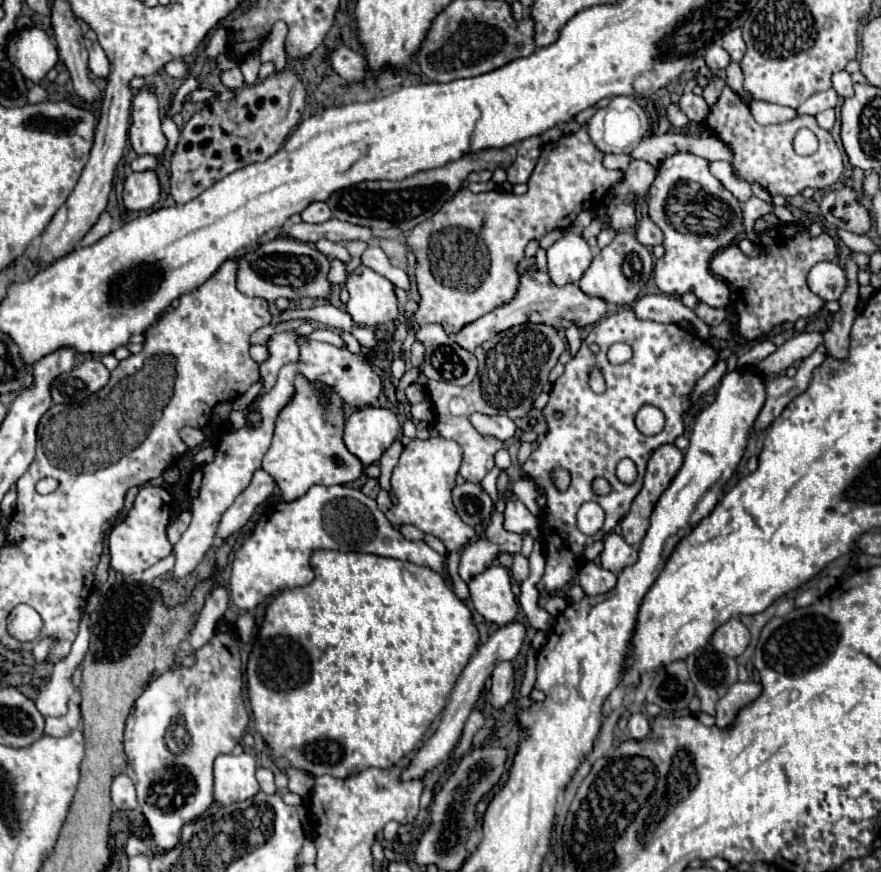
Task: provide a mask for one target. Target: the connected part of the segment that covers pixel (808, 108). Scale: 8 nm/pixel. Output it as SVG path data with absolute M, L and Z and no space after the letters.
M836 90L818 92L818 94L810 96L810 98L798 108L798 114L812 114L812 116L816 116L816 114L822 112L822 110L836 108L836 104L838 104L838 94L836 94Z

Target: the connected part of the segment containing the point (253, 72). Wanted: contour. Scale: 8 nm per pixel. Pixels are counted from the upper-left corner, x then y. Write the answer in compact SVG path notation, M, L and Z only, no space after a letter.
M252 52L240 66L242 74L244 74L244 84L246 86L252 86L258 78L258 68L260 68L260 58L258 58L258 52Z

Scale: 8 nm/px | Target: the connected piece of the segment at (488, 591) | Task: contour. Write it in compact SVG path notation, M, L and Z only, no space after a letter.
M490 566L468 582L474 608L490 622L506 626L518 616L518 602L510 590L510 574L504 566Z

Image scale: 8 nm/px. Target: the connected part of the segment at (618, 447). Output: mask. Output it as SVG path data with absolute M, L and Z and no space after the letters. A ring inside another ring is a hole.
M624 308L594 324L590 334L582 340L582 348L578 350L578 354L566 364L566 372L554 382L550 400L542 410L548 424L548 432L540 440L538 450L534 450L522 466L522 470L546 494L542 522L546 572L538 582L538 590L554 592L572 582L578 576L582 562L586 562L584 550L596 540L602 540L628 514L632 500L642 490L642 480L650 454L660 444L674 442L684 432L682 414L684 408L690 406L690 394L696 382L716 364L716 360L718 356L712 346L700 340L696 334L686 332L678 324L666 326L650 320L638 320L630 308ZM592 342L600 346L600 354L596 356L588 350L588 344ZM614 342L628 342L634 350L634 358L622 366L612 366L606 358L606 352ZM594 368L598 368L606 380L606 392L602 394L592 392L588 384L588 374ZM644 404L660 408L666 416L666 426L656 436L644 436L634 424L636 412ZM554 410L560 410L564 418L552 418ZM622 458L632 458L638 466L638 478L632 486L622 484L614 474L614 466ZM554 466L566 468L572 476L572 484L564 494L552 492L550 472ZM596 476L604 476L610 480L612 492L608 496L590 494L590 484ZM584 502L598 502L606 512L606 522L596 536L580 534L580 530L576 532L576 512Z

